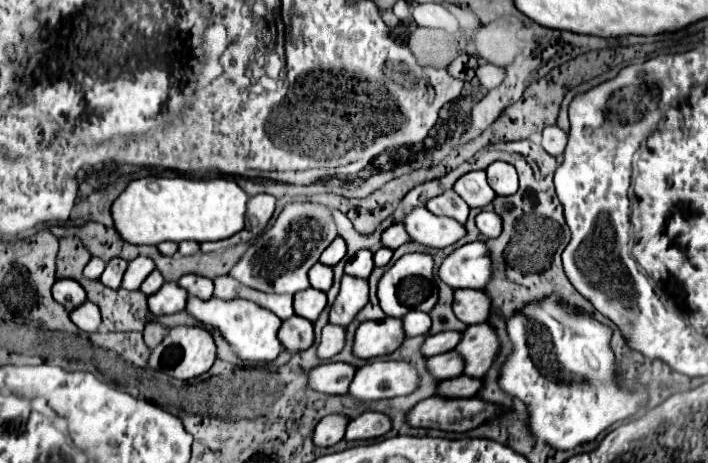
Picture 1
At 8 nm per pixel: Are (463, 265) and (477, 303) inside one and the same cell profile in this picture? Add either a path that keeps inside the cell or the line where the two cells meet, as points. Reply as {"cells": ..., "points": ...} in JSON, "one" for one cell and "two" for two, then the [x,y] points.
{"cells":"two","points":[[455,290],[463,288],[485,290]]}

